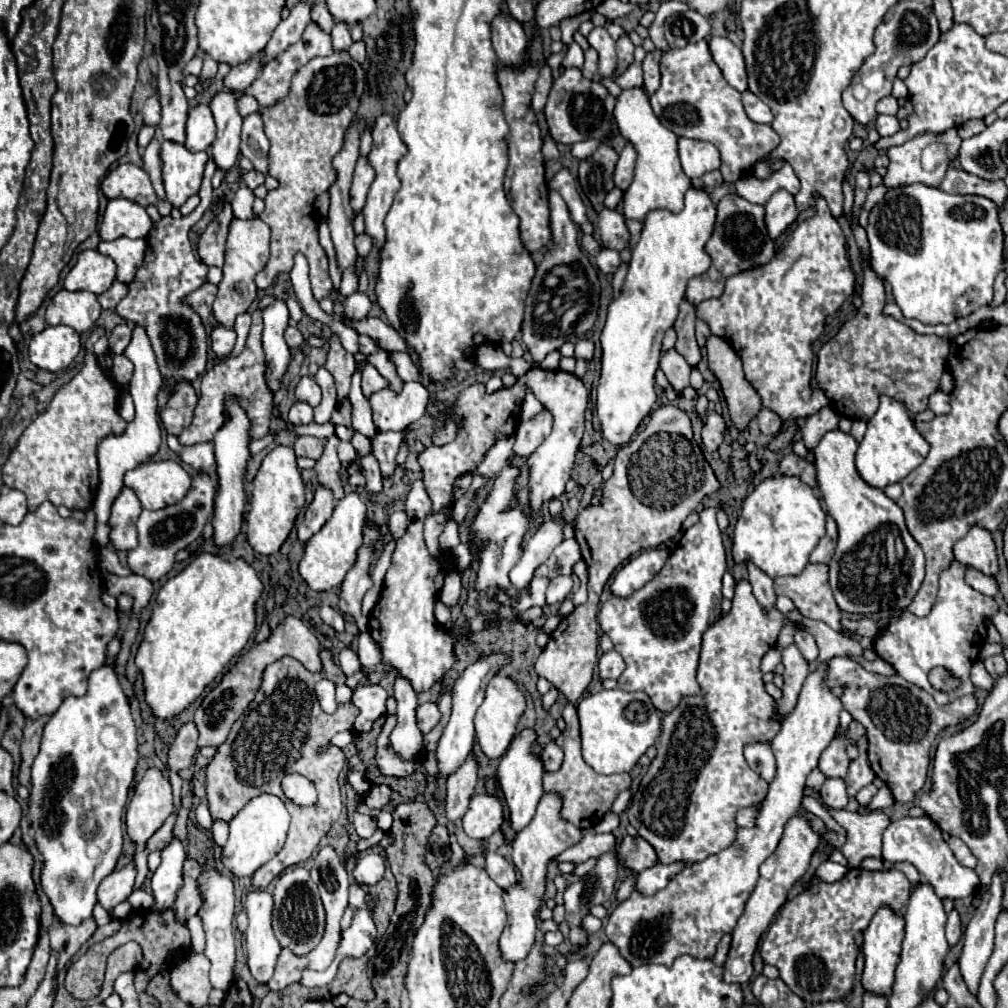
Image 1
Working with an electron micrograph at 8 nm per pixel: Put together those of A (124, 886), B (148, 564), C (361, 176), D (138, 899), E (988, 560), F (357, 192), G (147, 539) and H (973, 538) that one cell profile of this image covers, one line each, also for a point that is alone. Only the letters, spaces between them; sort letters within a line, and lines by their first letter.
A
B G
C F
D
E H

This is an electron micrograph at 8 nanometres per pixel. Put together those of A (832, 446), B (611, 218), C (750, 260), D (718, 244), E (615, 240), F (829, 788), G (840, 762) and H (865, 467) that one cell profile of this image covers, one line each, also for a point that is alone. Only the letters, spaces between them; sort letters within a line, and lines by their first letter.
A
B E
C D
F
G
H

